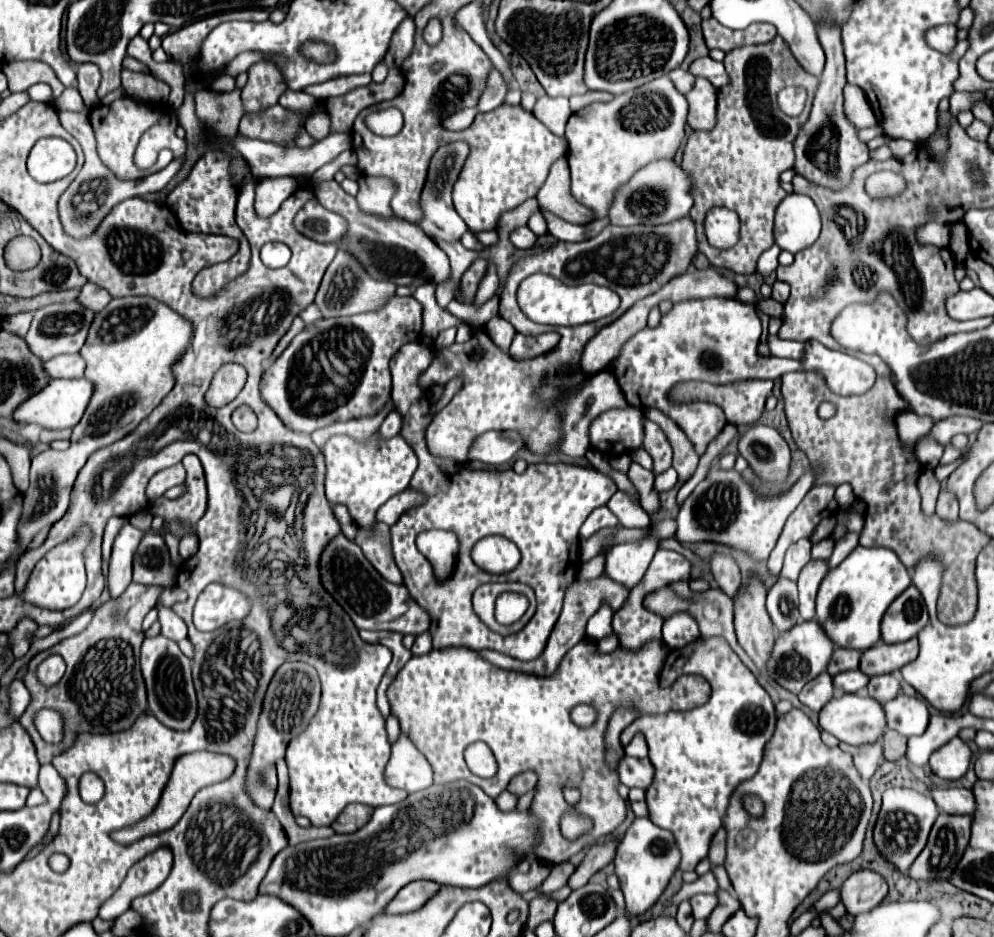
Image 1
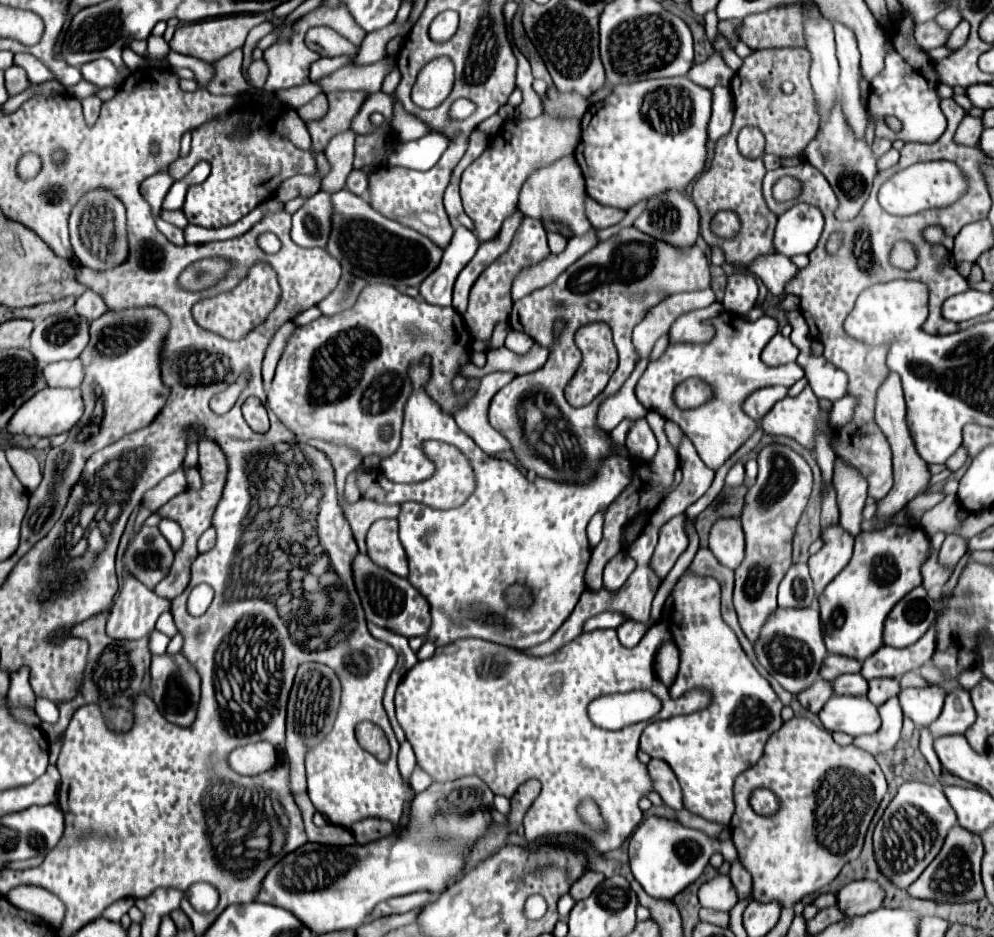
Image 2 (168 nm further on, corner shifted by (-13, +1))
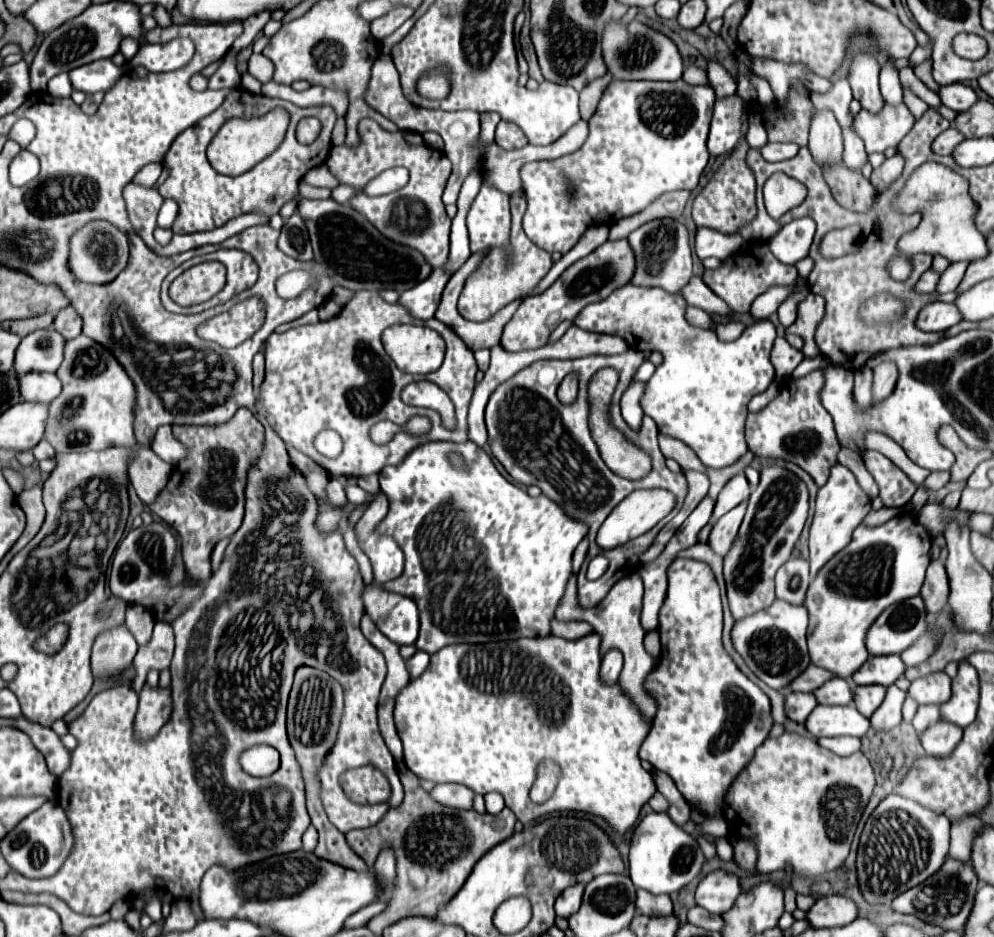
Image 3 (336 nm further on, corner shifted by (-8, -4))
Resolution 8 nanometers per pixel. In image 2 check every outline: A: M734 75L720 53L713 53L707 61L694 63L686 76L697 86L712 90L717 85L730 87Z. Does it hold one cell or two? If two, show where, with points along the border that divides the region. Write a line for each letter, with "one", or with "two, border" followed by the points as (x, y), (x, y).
A: one

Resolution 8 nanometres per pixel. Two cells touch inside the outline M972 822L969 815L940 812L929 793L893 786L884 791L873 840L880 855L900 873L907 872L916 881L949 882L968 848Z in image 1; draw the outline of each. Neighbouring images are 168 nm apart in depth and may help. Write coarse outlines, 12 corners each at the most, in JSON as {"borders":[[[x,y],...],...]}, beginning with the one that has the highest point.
{"borders":[[[884,791],[873,840],[906,874],[940,811],[929,793]],[[941,812],[907,871],[949,882],[968,848],[973,818]]]}

